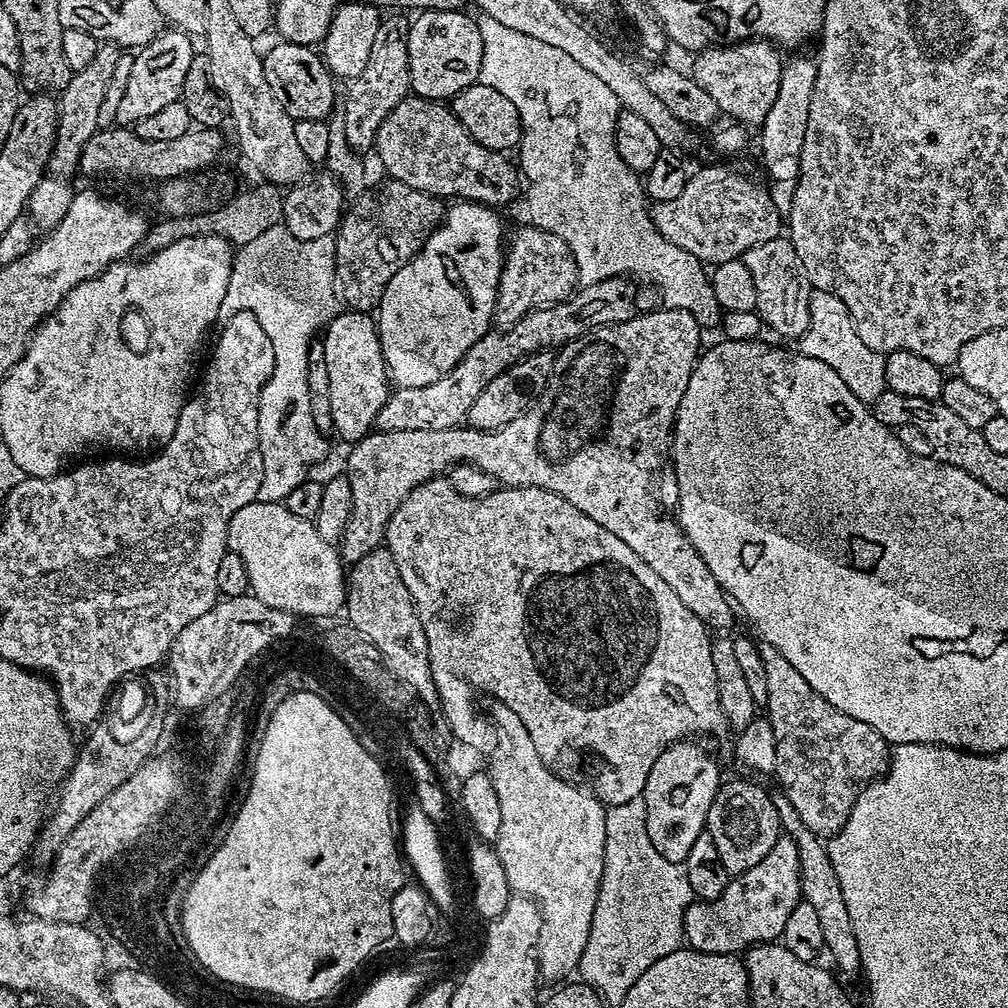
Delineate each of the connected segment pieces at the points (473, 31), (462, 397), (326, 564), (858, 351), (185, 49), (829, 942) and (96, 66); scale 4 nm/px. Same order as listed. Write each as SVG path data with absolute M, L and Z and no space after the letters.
M464 10L421 11L416 21L408 24L408 61L410 62L411 91L423 99L441 102L451 101L459 92L477 83L482 70L482 34L475 19Z
M611 276L597 284L585 284L567 300L538 308L529 316L523 316L517 324L501 331L497 340L492 334L485 334L451 371L438 378L438 382L430 386L397 387L389 395L386 406L382 406L375 427L381 432L397 432L446 430L463 425L478 394L482 394L482 390L486 390L486 386L490 386L490 382L494 382L494 378L505 372L511 364L517 364L534 352L559 349L569 340L577 340L585 332L591 332L594 326L619 324L621 320L631 320L637 315L636 288L628 283L632 282L626 282L623 276Z
M255 500L242 506L230 520L228 547L246 562L248 587L251 595L258 597L274 610L291 612L297 618L303 616L332 616L345 607L346 564L333 541L322 538L315 523L309 517L299 516L283 504Z
M813 291L810 300L810 326L798 338L798 351L810 358L818 358L818 362L826 362L830 370L838 373L838 378L858 394L858 398L871 406L888 387L886 382L886 366L884 356L870 350L862 338L858 338L858 330L850 318L850 310L846 310L846 302L829 292Z
M161 30L149 44L144 45L132 56L130 78L126 78L126 91L122 93L122 103L118 106L115 123L120 126L135 126L147 118L170 106L170 102L181 99L186 82L186 73L194 55L193 37L183 30Z
M776 794L772 796L772 801L778 810L781 829L791 836L796 844L800 863L800 895L803 903L814 906L814 911L818 913L818 923L822 925L822 942L827 955L832 955L833 962L842 971L859 973L860 951L858 938L854 935L854 922L850 922L850 914L846 911L846 898L842 898L842 886L838 886L838 874L834 874L834 862L830 862L825 841L815 836L806 826L806 822L798 818L798 810L794 810L790 798Z
M101 43L98 54L82 70L73 72L70 82L58 92L58 126L54 150L50 154L48 170L44 177L34 186L34 194L30 194L27 215L36 222L37 229L51 230L58 226L72 205L74 187L72 179L80 172L80 155L90 138L101 127L102 98L106 98L106 90L110 87L110 78L114 78L114 70L118 66L118 58L122 54L117 45Z

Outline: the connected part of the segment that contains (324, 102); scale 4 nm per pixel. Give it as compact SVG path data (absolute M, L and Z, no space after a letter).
M278 41L262 56L263 70L276 99L294 121L325 121L334 108L335 79L325 66L323 57L309 45Z

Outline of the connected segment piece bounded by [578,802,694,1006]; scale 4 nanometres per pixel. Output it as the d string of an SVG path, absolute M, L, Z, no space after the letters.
M643 803L614 804L606 811L606 854L604 855L604 873L600 883L600 900L594 906L594 918L590 926L590 938L586 938L586 950L582 958L578 976L583 983L589 984L600 996L605 1005L619 1006L622 998L666 954L676 951L684 940L684 915L694 897L690 882L683 867L658 854L654 842L646 834L646 813Z

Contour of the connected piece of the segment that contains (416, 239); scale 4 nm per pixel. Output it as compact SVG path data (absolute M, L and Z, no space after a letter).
M389 179L381 188L373 187L345 211L336 237L336 278L339 291L356 310L377 307L384 287L423 248L429 236L440 227L446 204L422 190L411 189L398 180Z

